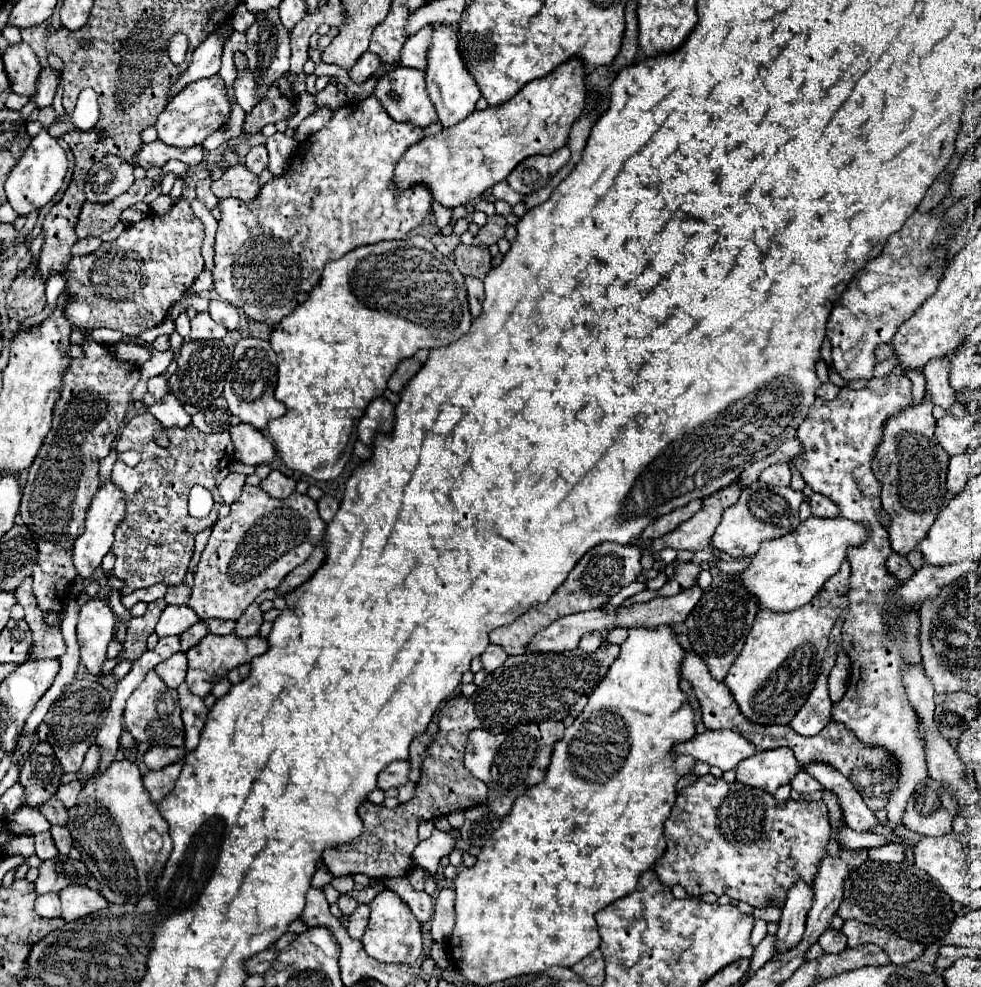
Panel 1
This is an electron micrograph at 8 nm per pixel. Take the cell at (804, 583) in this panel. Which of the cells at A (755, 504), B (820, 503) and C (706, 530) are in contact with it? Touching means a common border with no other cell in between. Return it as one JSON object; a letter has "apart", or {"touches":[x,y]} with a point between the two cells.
{"A":{"touches":[775,538]},"B":{"touches":[825,517]},"C":"apart"}

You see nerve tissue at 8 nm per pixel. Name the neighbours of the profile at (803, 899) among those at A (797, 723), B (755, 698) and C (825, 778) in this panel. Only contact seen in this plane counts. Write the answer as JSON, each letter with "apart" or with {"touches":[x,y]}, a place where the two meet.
{"A":"apart","B":"apart","C":"apart"}

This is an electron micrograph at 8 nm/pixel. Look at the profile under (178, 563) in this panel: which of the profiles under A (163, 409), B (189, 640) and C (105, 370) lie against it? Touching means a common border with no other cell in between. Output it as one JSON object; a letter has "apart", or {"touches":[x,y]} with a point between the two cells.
{"A":{"touches":[152,415]},"B":"apart","C":{"touches":[118,433]}}

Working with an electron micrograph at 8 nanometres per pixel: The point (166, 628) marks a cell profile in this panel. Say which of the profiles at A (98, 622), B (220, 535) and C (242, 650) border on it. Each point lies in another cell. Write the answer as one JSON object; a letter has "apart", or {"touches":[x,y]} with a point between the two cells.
{"A":"apart","B":{"touches":[193,611]},"C":"apart"}

